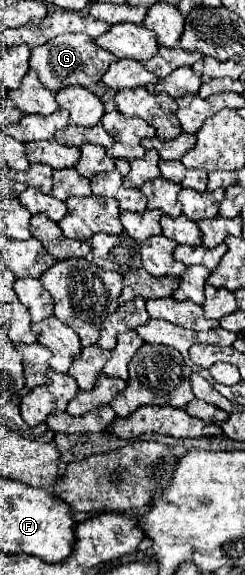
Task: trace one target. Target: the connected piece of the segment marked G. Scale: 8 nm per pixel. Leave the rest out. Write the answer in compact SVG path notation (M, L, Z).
M63 34L57 36L55 40L49 40L43 46L37 46L31 50L31 60L29 66L37 72L41 84L49 88L51 92L59 92L65 86L83 86L83 88L93 88L101 76L107 72L109 64L115 62L117 56L99 48L93 38L85 34Z

